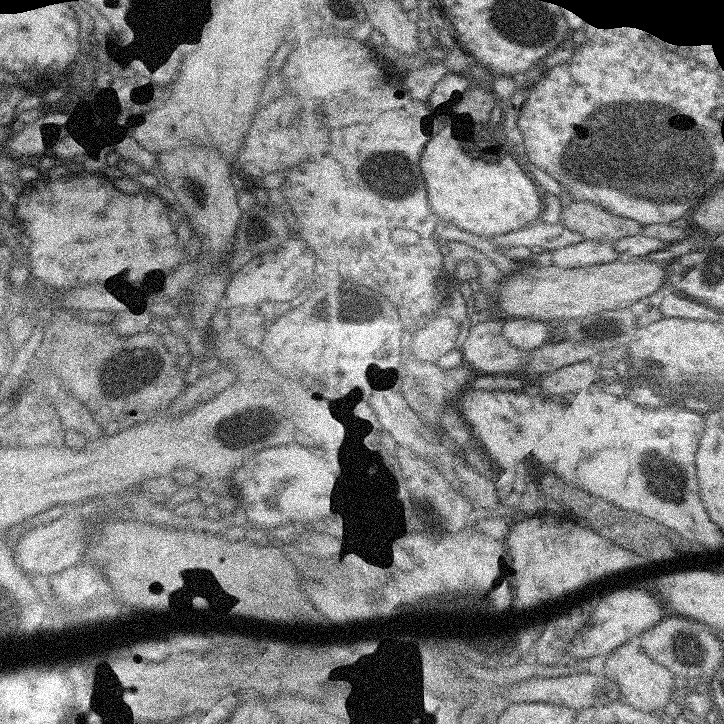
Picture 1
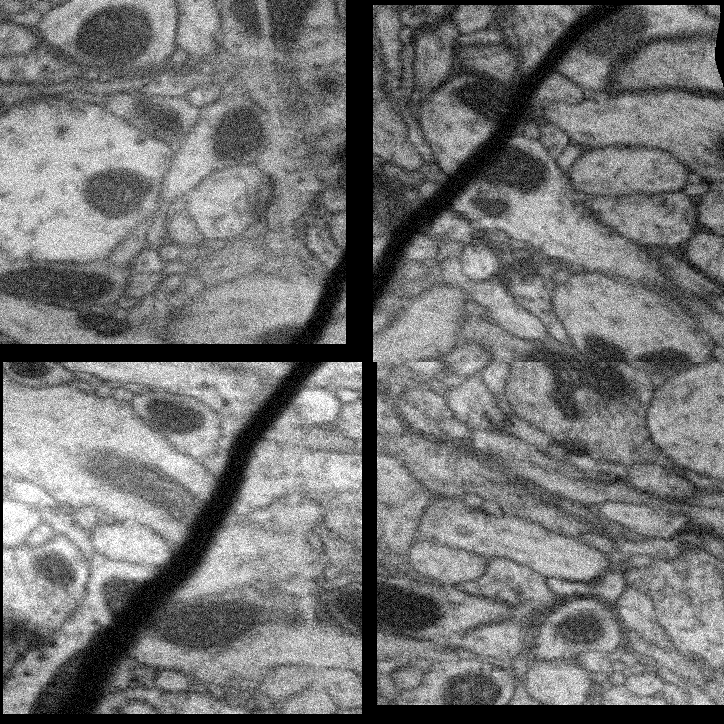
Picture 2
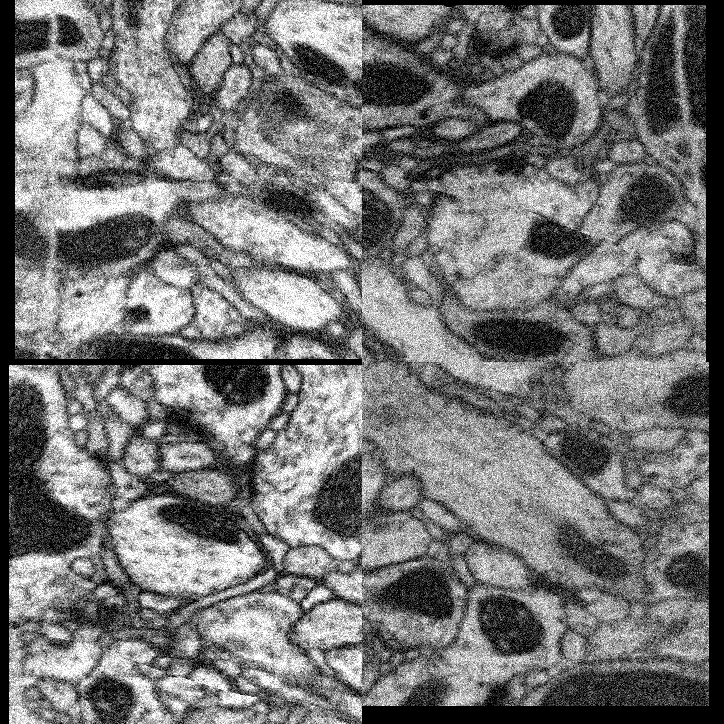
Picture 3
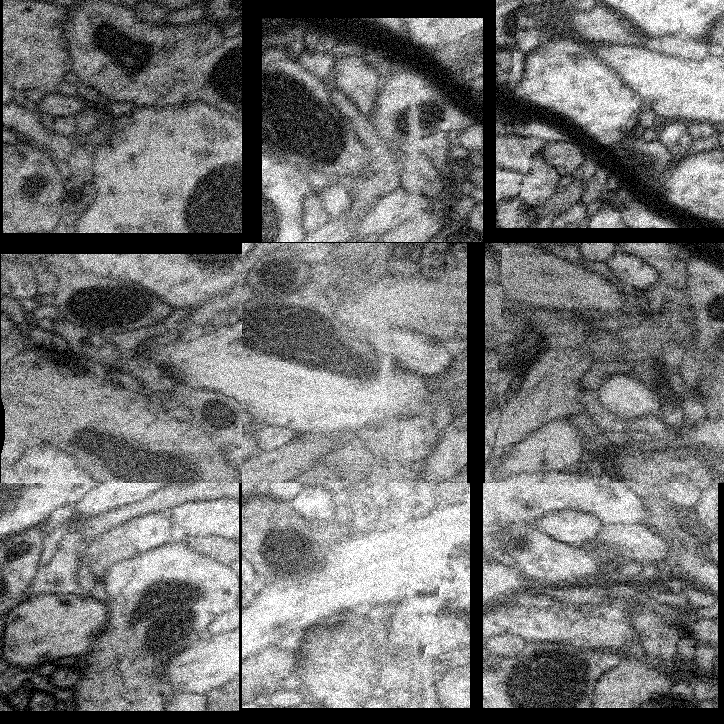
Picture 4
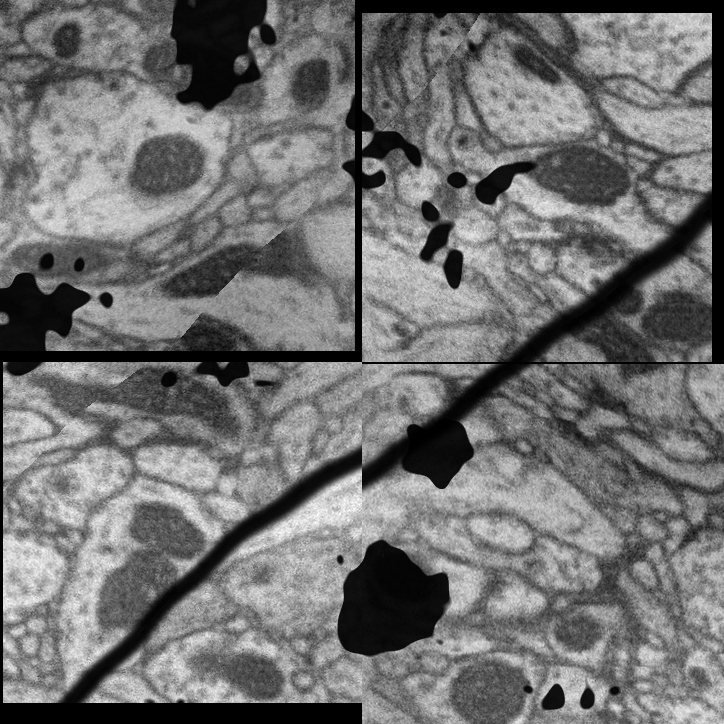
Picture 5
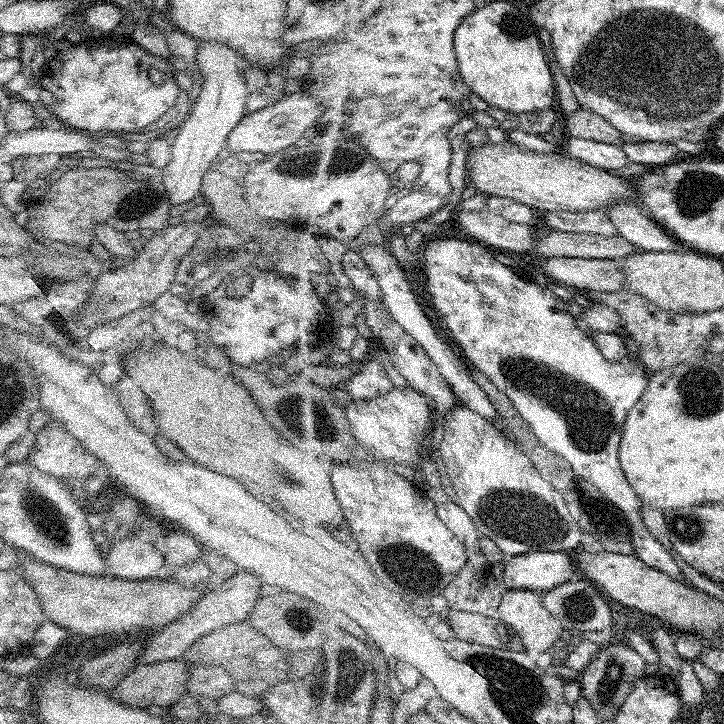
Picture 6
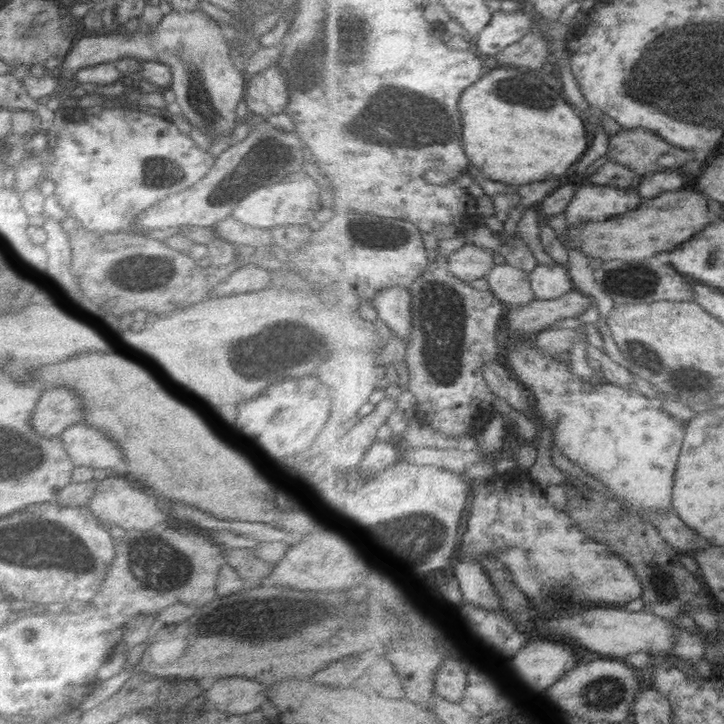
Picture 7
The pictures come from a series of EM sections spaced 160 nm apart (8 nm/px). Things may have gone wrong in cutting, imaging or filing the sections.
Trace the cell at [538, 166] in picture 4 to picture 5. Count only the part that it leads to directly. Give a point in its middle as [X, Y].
[474, 226]

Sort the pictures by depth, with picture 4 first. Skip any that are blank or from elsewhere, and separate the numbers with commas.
4, 5, 2, 3, 7, 1, 6

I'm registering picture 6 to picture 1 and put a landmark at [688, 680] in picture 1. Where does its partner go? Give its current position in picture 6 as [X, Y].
[568, 639]

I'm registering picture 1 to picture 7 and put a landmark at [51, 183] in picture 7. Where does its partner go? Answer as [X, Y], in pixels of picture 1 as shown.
[28, 260]

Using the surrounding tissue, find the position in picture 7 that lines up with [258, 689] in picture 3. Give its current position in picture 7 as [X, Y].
[595, 291]

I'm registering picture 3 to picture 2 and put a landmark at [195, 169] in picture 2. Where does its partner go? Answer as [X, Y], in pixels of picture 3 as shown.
[622, 222]

